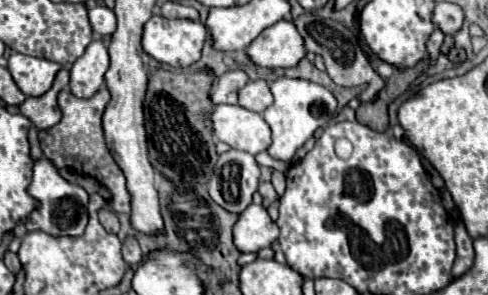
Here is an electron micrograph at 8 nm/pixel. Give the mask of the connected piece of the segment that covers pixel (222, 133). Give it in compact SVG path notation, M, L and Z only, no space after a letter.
M215 105L211 123L215 139L227 143L233 149L257 155L269 147L269 125L259 113L247 111L241 105Z

